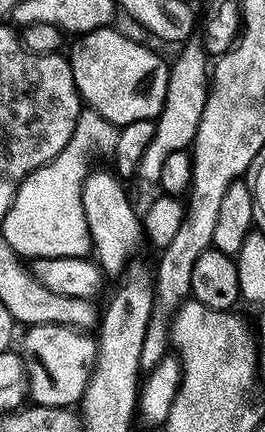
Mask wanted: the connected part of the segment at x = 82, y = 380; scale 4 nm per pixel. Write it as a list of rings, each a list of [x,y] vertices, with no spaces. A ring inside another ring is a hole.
[[[33,324],[20,340],[18,355],[24,361],[24,375],[28,378],[28,396],[33,405],[41,408],[68,408],[75,405],[86,390],[88,379],[92,377],[92,367],[96,364],[97,341],[91,335],[75,328],[57,324]]]

